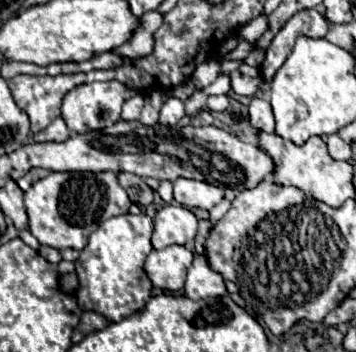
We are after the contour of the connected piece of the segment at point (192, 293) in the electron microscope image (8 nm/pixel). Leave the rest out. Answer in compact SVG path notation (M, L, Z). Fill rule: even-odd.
M196 255L192 267L188 269L184 291L194 301L206 299L206 297L222 297L228 293L222 277L208 267L208 261L204 255Z

